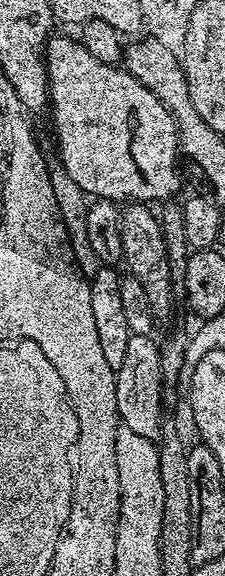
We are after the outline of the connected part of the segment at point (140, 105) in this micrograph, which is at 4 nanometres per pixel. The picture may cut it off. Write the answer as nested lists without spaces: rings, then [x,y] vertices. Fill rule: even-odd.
[[[59,33],[49,38],[44,48],[44,68],[48,71],[48,97],[52,123],[56,126],[56,147],[60,150],[60,163],[68,179],[80,191],[96,199],[135,201],[155,204],[155,199],[168,201],[180,187],[180,171],[176,168],[176,155],[181,154],[180,136],[176,133],[176,119],[123,66],[103,63],[90,54],[75,38],[63,39]]]

